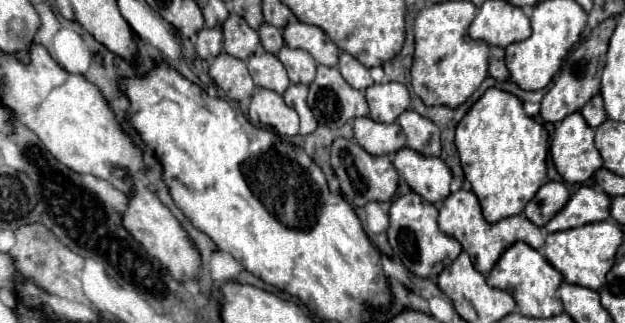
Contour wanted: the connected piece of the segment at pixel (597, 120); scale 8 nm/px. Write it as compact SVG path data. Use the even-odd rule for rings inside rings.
M597 94L593 96L583 108L581 108L581 114L585 116L587 124L591 128L597 128L599 124L603 124L607 120L607 114L605 114L605 108L603 108L603 98Z

